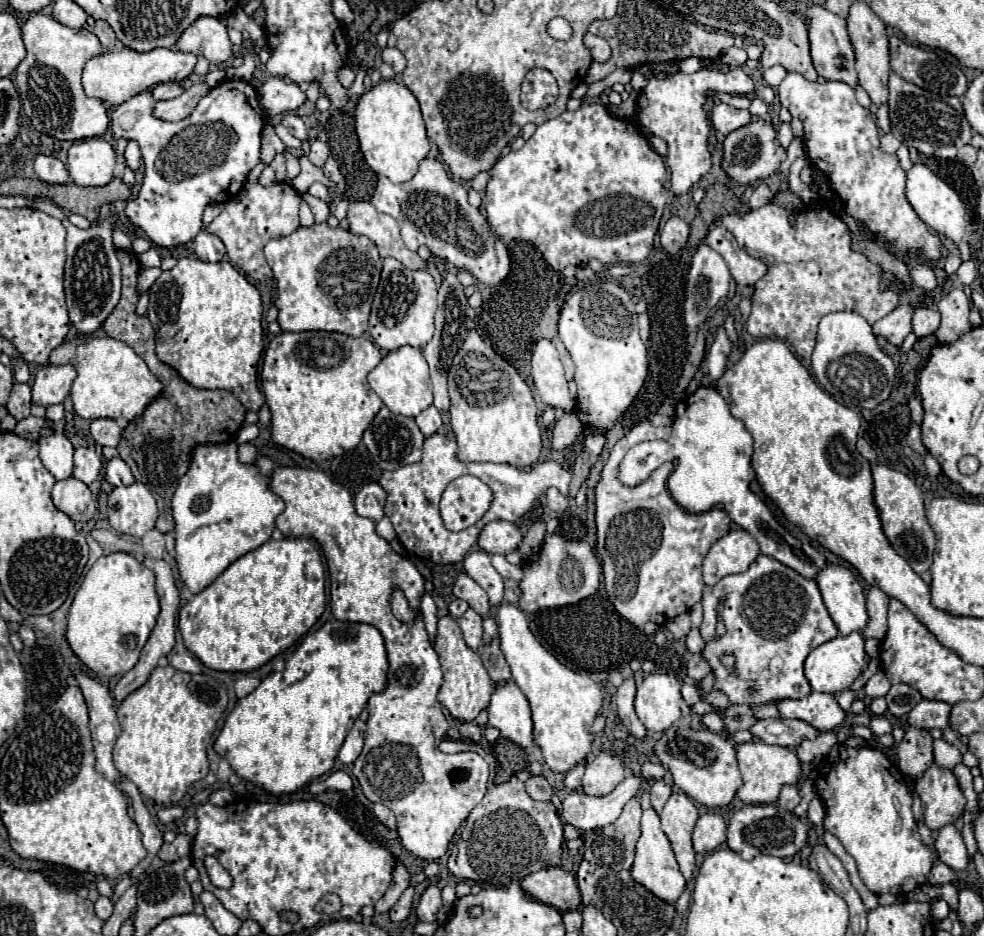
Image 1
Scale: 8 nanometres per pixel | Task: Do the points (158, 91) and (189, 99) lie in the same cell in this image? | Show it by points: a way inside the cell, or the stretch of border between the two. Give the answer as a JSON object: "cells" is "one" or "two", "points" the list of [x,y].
{"cells":"two","points":[[155,102],[161,100],[170,100],[171,98],[177,98],[177,96],[181,96],[181,94],[183,94],[184,90]]}

